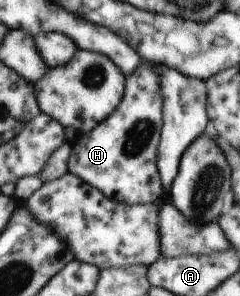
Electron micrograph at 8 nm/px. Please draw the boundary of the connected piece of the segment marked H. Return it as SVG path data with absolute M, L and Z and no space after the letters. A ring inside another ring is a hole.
M144 60L139 69L126 77L126 92L115 113L90 133L79 135L71 142L68 172L126 205L162 202L157 153L164 99L160 95L160 79L156 81L158 75L154 75L154 65L154 61Z

